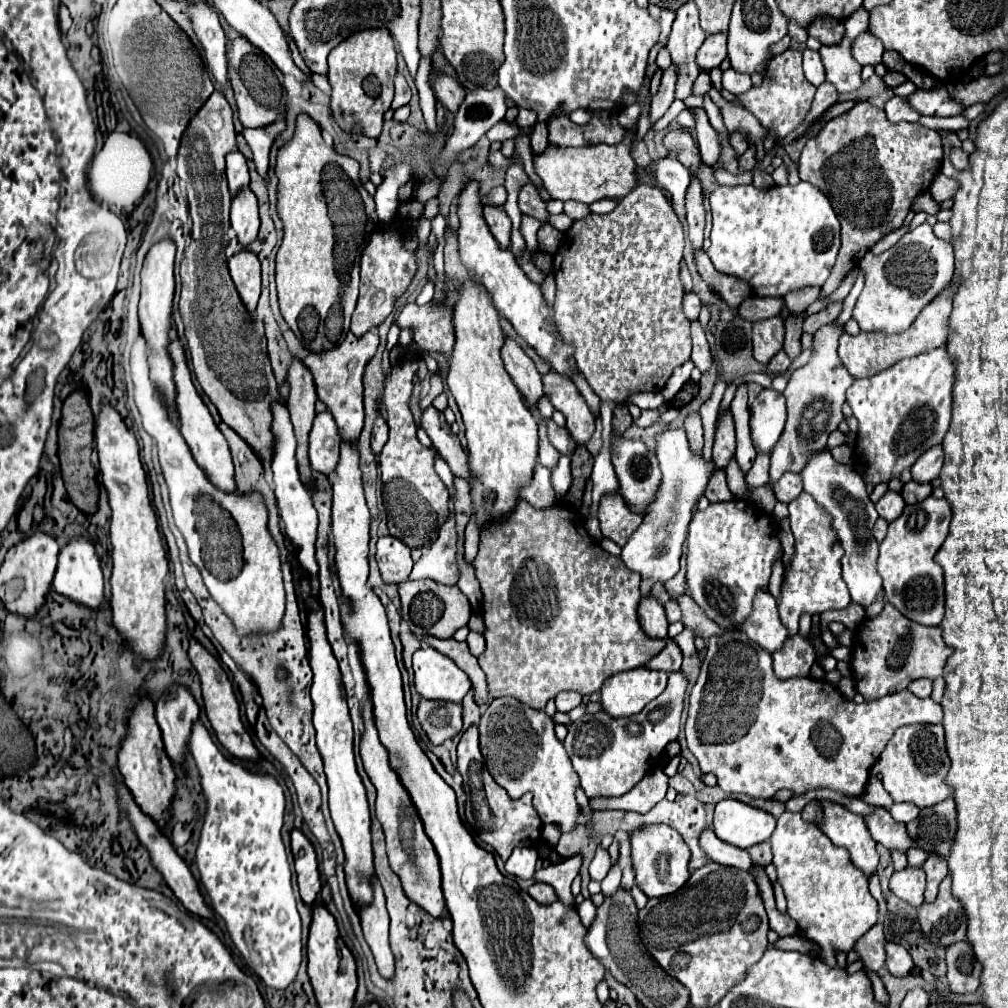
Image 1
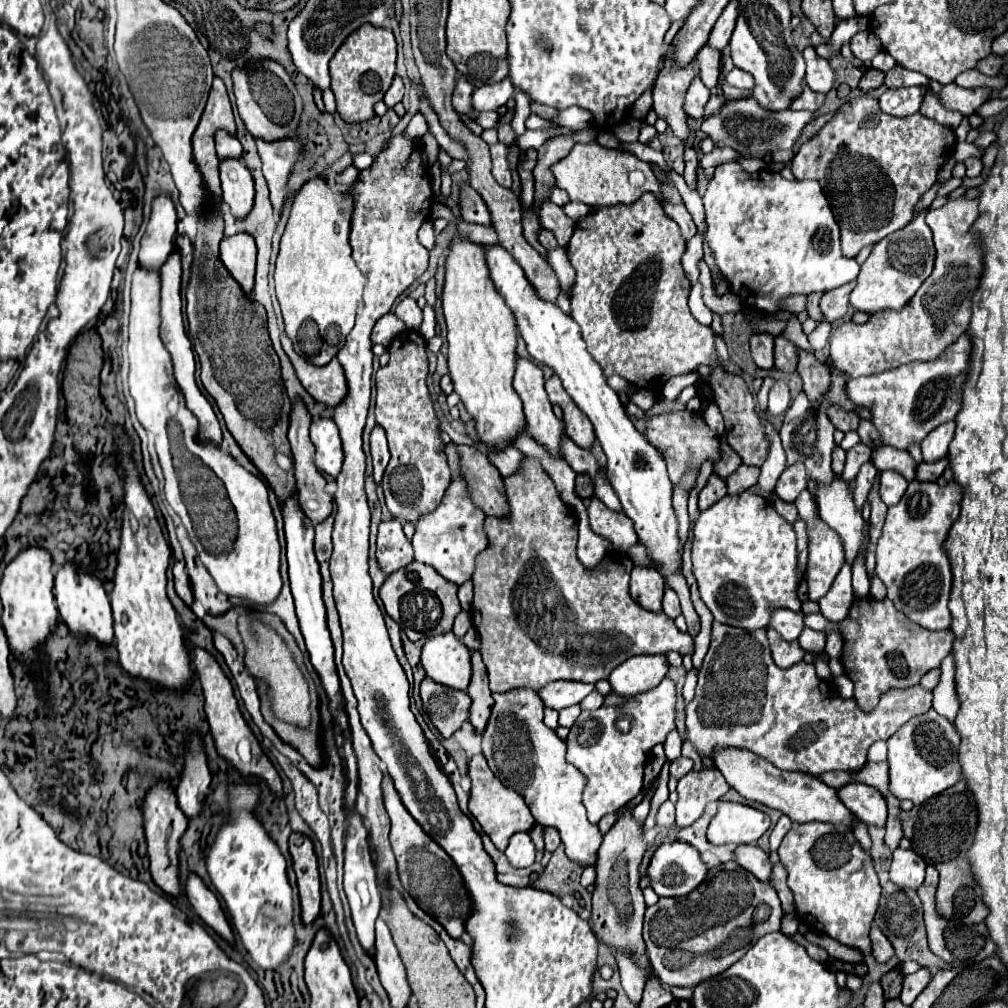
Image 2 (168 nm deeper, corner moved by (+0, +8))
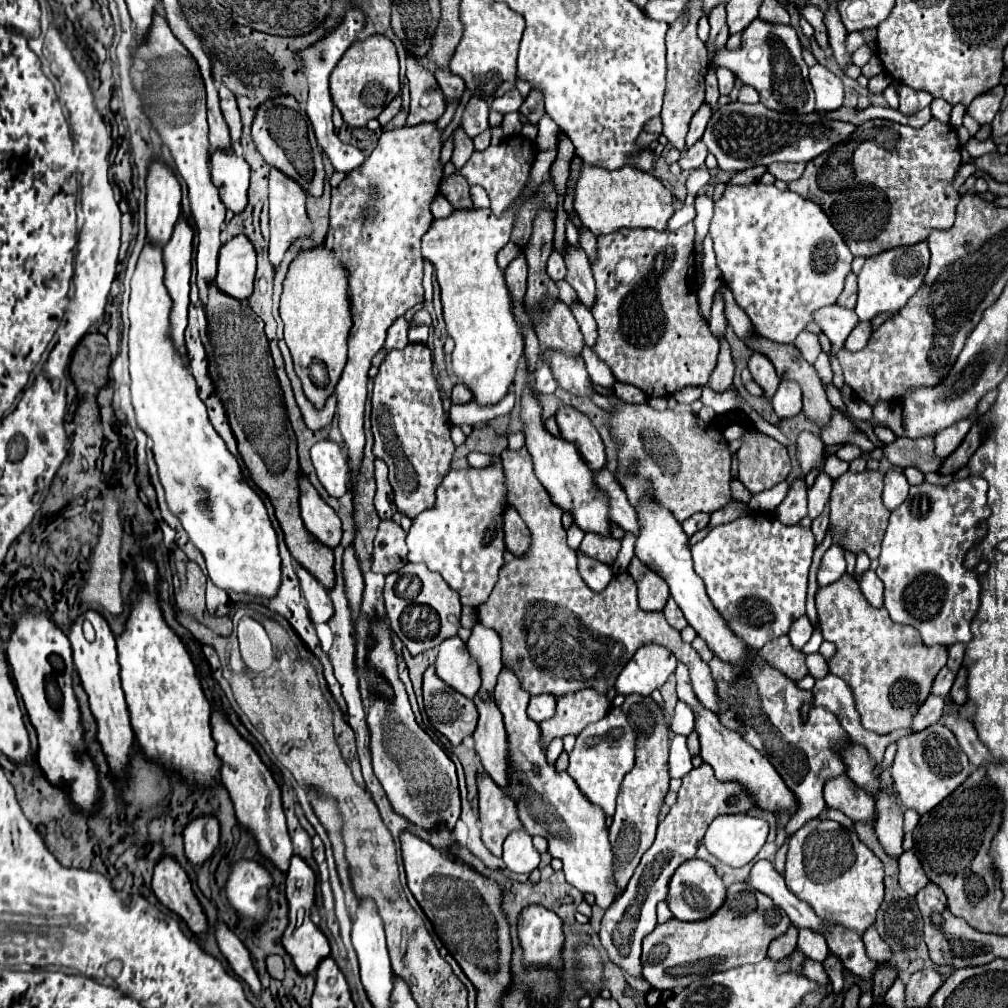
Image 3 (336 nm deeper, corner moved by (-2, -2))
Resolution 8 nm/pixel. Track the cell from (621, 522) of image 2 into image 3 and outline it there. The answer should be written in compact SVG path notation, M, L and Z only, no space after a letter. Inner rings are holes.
M589 531L585 535L585 539L581 541L581 547L579 549L585 555L595 557L595 559L611 565L617 559L617 553L621 549L621 541L619 539L613 539L613 537L603 539L603 535L591 535L591 531Z

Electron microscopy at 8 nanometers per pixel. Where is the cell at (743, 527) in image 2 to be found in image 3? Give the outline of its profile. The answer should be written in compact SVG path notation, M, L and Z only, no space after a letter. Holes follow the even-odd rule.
M751 513L739 517L731 523L717 525L701 539L697 545L691 547L693 563L697 575L703 579L707 595L719 615L727 621L727 627L739 635L749 647L761 649L767 641L781 637L789 631L791 623L805 615L805 593L807 593L807 573L811 567L815 551L815 537L811 529L799 525L785 525L779 523L773 515L759 515Z

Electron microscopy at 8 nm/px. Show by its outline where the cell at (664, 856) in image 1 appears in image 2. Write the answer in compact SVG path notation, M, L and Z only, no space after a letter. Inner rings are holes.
M665 841L649 863L651 889L659 897L685 897L707 877L699 851L683 841Z

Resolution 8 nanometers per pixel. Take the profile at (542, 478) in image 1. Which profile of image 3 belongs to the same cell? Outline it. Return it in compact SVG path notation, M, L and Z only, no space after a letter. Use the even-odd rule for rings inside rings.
M469 453L467 461L469 461L471 467L487 467L487 465L493 463L493 457L485 455L485 453Z

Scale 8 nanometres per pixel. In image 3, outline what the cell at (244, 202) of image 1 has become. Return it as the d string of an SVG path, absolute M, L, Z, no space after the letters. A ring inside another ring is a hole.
M215 151L211 153L211 179L225 207L237 215L243 213L249 189L247 161L235 151Z

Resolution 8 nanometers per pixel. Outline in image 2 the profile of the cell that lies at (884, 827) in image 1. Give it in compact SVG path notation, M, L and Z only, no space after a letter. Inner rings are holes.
M847 783L837 789L843 805L867 825L883 827L887 821L887 805L885 799L877 793L877 789L865 783Z

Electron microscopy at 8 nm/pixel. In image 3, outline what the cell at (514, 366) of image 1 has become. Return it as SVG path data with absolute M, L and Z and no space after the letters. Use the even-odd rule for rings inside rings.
M525 387L521 393L521 421L523 421L523 435L525 447L533 457L535 475L539 477L541 485L551 493L555 505L565 511L573 513L575 523L583 531L595 531L601 535L609 535L609 513L607 513L607 497L595 489L593 473L587 463L581 459L577 447L567 443L563 437L555 437L545 429L543 423L543 407L537 393L531 387Z

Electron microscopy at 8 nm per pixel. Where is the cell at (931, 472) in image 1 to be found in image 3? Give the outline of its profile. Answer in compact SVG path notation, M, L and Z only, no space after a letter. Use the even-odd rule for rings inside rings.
M963 419L963 421L943 429L941 433L937 433L935 435L935 457L947 459L947 455L951 455L959 447L959 443L965 439L969 429L971 429L971 421Z

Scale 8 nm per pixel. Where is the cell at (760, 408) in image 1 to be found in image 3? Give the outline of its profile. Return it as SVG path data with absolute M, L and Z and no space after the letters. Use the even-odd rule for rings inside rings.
M781 381L775 397L771 399L771 405L773 405L773 411L777 413L777 417L781 417L781 419L795 417L803 407L799 385L793 381Z

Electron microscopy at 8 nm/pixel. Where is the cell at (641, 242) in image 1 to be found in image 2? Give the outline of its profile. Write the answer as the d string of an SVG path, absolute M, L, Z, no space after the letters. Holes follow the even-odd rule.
M645 193L637 205L595 209L577 223L567 247L569 261L575 269L571 317L581 327L587 351L599 363L605 377L621 375L639 389L659 389L675 375L695 373L699 365L721 365L721 357L715 349L713 329L701 325L687 307L691 283L681 267L683 253L685 239L679 231L679 225L661 213L661 205L657 205L657 199L651 193Z

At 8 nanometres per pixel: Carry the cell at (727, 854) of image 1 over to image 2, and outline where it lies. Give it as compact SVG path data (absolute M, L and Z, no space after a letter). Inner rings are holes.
M739 845L735 849L735 857L737 857L737 863L747 869L749 873L753 873L759 881L763 883L771 883L771 869L773 869L773 863L769 861L769 855L755 847L755 845Z

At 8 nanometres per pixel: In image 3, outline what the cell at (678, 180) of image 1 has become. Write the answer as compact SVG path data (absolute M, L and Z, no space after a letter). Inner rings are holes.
M697 141L693 147L689 147L681 157L679 157L679 167L683 169L683 171L689 171L689 169L697 169L697 167L701 167L703 163L705 163L705 157L707 157L707 147L705 147L705 143L703 141Z

